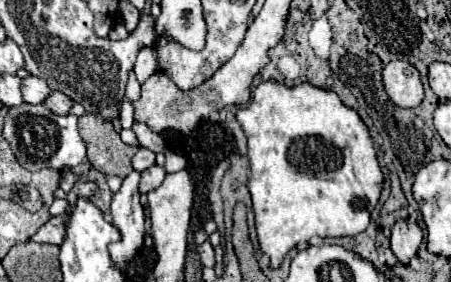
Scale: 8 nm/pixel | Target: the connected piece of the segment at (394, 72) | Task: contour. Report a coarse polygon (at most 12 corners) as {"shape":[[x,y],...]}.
{"shape":[[410,61],[382,71],[388,97],[398,107],[422,103],[422,79]]}

